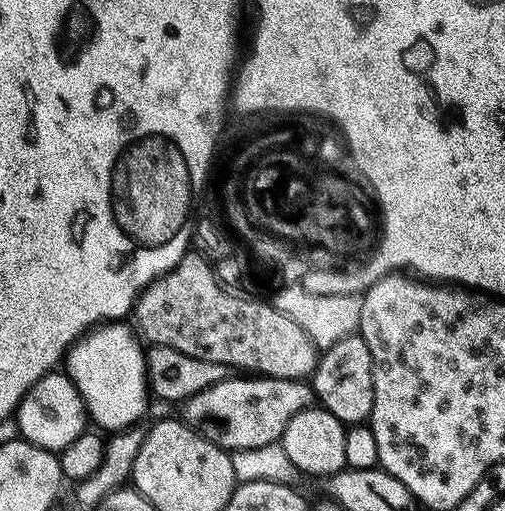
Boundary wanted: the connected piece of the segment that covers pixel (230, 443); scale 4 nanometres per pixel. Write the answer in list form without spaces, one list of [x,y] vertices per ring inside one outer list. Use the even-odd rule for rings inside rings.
[[[231,375],[227,381],[216,383],[216,387],[208,387],[208,391],[200,391],[187,401],[181,402],[181,420],[198,430],[203,437],[215,441],[227,451],[239,449],[259,449],[279,444],[284,435],[284,427],[292,419],[292,415],[300,415],[300,411],[311,408],[315,404],[314,388],[309,380],[293,381],[279,377],[263,377],[261,375]]]

